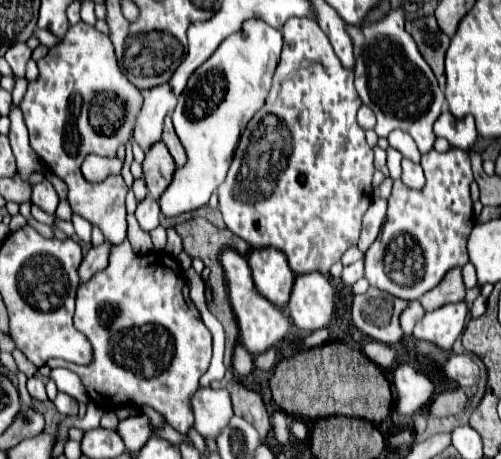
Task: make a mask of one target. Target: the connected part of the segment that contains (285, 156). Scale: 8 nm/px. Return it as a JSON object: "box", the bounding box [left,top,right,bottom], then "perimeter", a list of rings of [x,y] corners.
{"box":[219,18,373,274],"perimeter":[[[289,18],[287,24],[281,28],[283,34],[283,52],[281,52],[281,60],[279,66],[273,74],[273,86],[269,90],[269,96],[265,100],[265,104],[261,106],[261,110],[251,118],[251,122],[247,124],[247,130],[241,134],[241,142],[235,150],[235,158],[231,162],[231,168],[227,172],[225,182],[219,186],[219,210],[223,214],[225,226],[237,234],[239,238],[243,238],[251,248],[277,248],[287,256],[289,268],[295,274],[309,274],[309,272],[321,272],[321,274],[329,274],[329,268],[341,260],[343,252],[357,244],[359,240],[359,232],[361,232],[361,218],[367,212],[369,204],[371,204],[371,196],[373,196],[373,188],[371,188],[371,178],[373,178],[373,150],[369,148],[369,144],[365,142],[365,132],[363,128],[357,124],[357,110],[361,106],[361,98],[357,96],[355,84],[353,84],[353,70],[343,68],[343,64],[339,62],[339,58],[335,56],[329,38],[323,34],[323,30],[319,28],[317,20],[313,18]]]}

